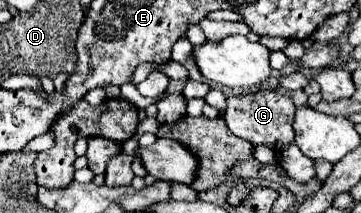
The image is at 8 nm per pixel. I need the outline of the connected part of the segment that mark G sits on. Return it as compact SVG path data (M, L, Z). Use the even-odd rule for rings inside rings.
M262 89L254 95L228 97L228 111L224 115L224 121L234 135L250 141L252 145L266 145L272 151L282 151L294 143L294 129L292 129L294 113L296 105L292 103L290 97L270 89Z

